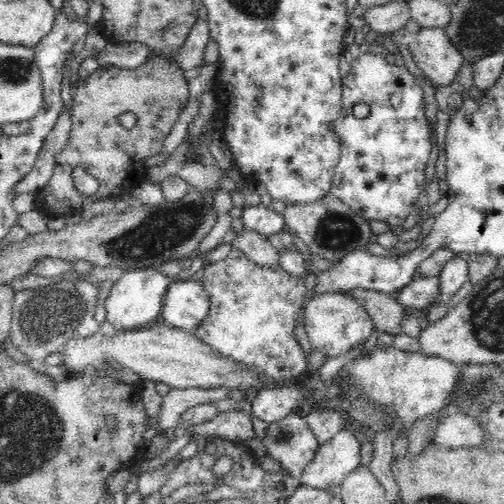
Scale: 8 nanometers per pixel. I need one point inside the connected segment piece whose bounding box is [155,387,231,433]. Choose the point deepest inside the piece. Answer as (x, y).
(178, 400)

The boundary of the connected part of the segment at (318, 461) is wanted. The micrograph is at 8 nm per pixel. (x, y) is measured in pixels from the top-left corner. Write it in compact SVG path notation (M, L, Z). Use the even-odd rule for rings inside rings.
M351 425L345 426L332 440L320 445L314 460L300 473L302 484L321 489L340 485L361 465L360 456L362 442Z

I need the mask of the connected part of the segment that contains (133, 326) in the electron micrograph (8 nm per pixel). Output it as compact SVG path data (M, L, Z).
M155 269L126 271L115 281L108 297L104 300L106 320L118 331L139 330L156 323L162 312L164 294L172 278Z

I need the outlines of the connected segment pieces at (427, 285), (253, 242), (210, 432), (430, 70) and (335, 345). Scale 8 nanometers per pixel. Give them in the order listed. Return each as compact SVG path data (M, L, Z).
M438 277L411 278L410 282L399 290L396 300L405 307L427 311L438 300L442 292L442 283Z
M243 229L236 235L234 246L259 265L275 267L279 264L280 252L270 243L267 235L258 230Z
M249 408L243 410L230 410L218 413L210 422L194 423L188 426L190 438L194 442L202 438L224 437L229 439L254 440L251 427L252 413Z
M422 27L416 33L414 41L407 45L407 49L412 54L418 68L439 87L450 87L452 82L456 80L456 75L460 72L462 64L464 64L464 55L460 53L460 49L456 48L448 35L439 28Z
M318 294L304 304L303 324L313 348L328 358L352 352L370 340L375 324L356 297L340 294Z

